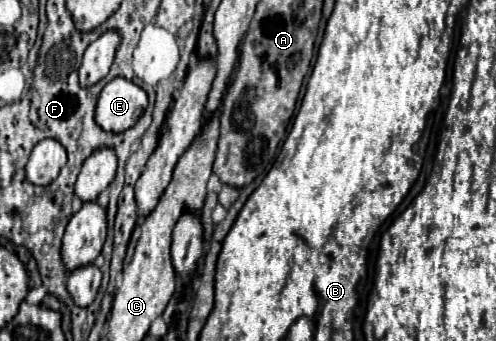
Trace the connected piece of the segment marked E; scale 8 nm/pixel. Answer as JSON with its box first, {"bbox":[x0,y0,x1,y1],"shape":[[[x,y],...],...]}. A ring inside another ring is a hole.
{"bbox":[94,77,148,133],"shape":[[[124,77],[112,79],[98,95],[94,121],[102,131],[122,133],[130,129],[148,105],[146,93]]]}

